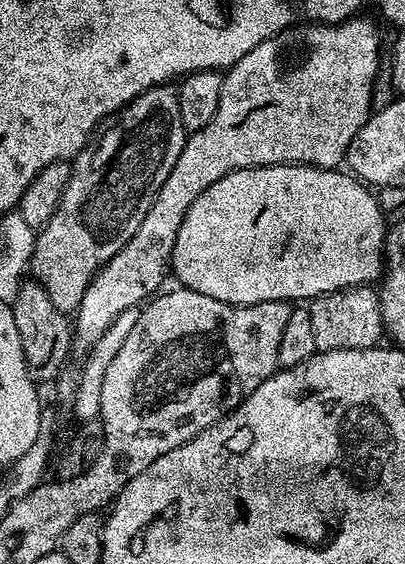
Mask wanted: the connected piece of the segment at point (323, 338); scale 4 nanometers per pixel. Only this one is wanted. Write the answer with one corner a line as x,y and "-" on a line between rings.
374,286
347,287
344,291
330,291
310,300
309,310
313,317
313,341
316,352
348,351
380,346
384,338
383,318
379,293

